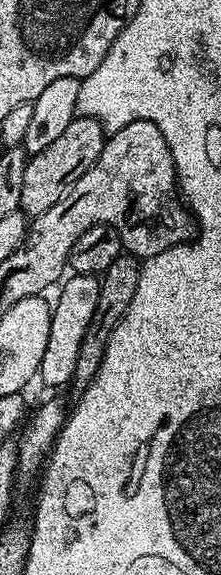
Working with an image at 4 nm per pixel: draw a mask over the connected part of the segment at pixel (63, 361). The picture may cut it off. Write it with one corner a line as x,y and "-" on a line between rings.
73,273
61,283
61,286
58,298
53,303
49,341
46,342
45,353
42,354
42,362
37,372
39,383
42,382
50,388
60,388
73,381
82,340
89,330
98,306
100,279
97,276

